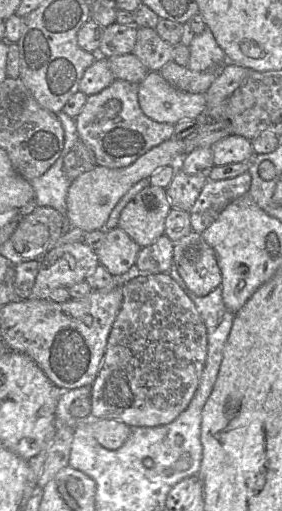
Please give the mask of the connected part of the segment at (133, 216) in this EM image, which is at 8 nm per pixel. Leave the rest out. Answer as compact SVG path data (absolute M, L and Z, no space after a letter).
M149 185L124 207L118 228L126 232L141 248L149 246L165 234L165 220L171 208L166 189Z

